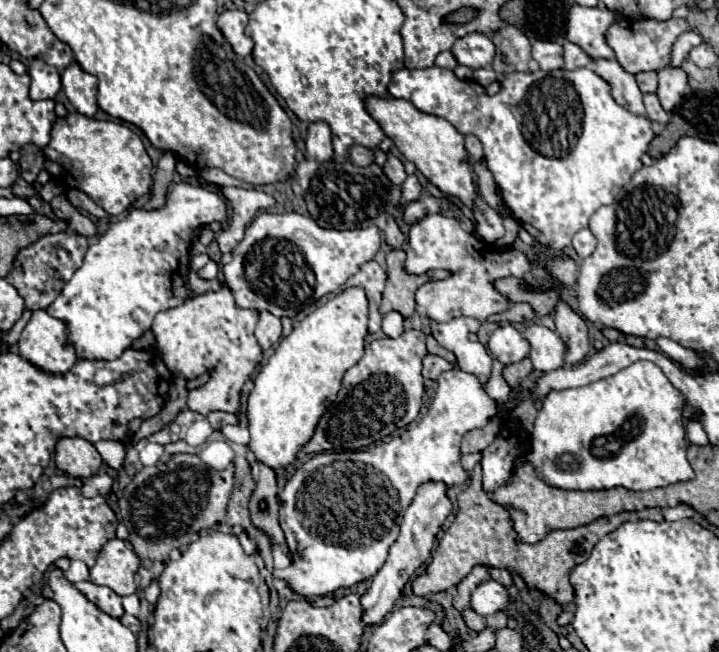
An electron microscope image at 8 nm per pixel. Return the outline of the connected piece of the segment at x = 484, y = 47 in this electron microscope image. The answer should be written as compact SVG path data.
M468 34L452 46L452 54L462 66L478 70L490 66L494 58L494 44L484 34Z

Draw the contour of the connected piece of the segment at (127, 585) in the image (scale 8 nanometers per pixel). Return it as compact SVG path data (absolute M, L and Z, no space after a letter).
M114 538L98 554L96 564L90 568L90 582L98 586L112 588L118 596L128 596L136 592L134 574L140 566L134 550L126 542Z

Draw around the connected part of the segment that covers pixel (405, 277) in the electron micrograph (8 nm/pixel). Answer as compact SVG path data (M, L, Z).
M390 250L386 254L386 264L388 264L388 282L386 282L386 290L382 294L382 304L380 310L382 314L388 314L392 310L400 312L404 318L412 318L416 312L416 300L414 300L414 292L430 282L430 280L440 280L446 278L448 272L444 270L436 270L432 274L424 274L424 276L410 276L404 272L404 250Z

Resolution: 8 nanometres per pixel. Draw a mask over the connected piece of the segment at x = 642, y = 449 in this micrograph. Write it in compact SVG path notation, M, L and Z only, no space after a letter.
M634 364L620 370L616 376L588 386L552 390L544 398L542 410L534 422L526 460L534 464L538 476L546 484L564 490L612 490L622 486L630 492L646 492L666 488L676 482L688 482L694 478L694 470L686 460L688 440L682 408L682 394L654 364Z

